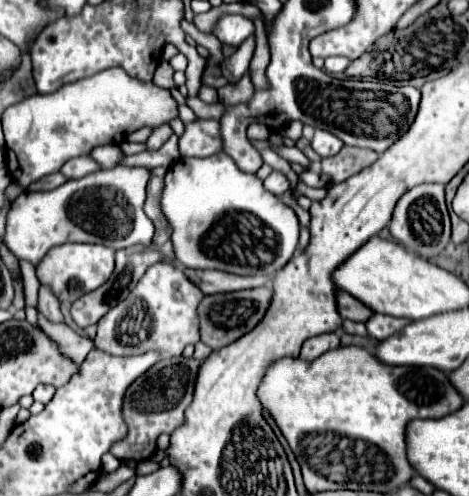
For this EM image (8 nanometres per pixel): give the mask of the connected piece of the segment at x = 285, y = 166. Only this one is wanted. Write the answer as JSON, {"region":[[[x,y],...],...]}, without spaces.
{"region":[[[268,149],[262,151],[260,155],[262,155],[264,163],[268,163],[272,169],[276,169],[276,171],[280,171],[280,173],[286,173],[286,177],[292,181],[292,187],[296,187],[296,179],[298,179],[298,175],[292,171],[287,160],[279,156],[275,151],[268,151]]]}

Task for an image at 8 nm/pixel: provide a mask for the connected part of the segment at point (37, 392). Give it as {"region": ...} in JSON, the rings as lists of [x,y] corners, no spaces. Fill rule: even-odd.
{"region":[[[38,385],[38,387],[34,389],[32,395],[34,395],[36,401],[40,401],[40,403],[48,403],[48,401],[54,397],[54,391],[56,391],[56,389],[54,389],[52,385]]]}

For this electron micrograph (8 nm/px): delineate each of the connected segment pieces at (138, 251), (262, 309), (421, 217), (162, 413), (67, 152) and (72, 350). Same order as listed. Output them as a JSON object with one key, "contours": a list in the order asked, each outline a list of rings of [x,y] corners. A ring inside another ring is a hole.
{"contours":[[[[154,167],[152,169],[152,177],[148,181],[148,199],[146,199],[144,211],[146,211],[146,215],[152,219],[152,223],[156,227],[156,233],[152,237],[152,243],[148,247],[134,245],[134,247],[126,247],[122,251],[116,251],[116,269],[110,275],[110,279],[102,287],[94,289],[94,291],[86,293],[86,297],[78,299],[72,305],[72,309],[70,309],[72,319],[78,323],[78,327],[88,327],[88,325],[98,323],[104,317],[104,313],[108,313],[118,301],[124,301],[128,297],[128,293],[134,289],[134,285],[140,281],[140,277],[146,273],[146,269],[150,265],[154,265],[154,263],[158,263],[162,259],[174,261],[174,247],[172,247],[172,239],[170,239],[172,229],[166,223],[166,217],[164,217],[164,213],[160,209],[160,197],[162,197],[162,189],[164,189],[164,175],[166,175],[166,167]]],[[[254,287],[254,289],[244,289],[244,291],[232,291],[232,293],[204,295],[196,309],[198,321],[200,321],[200,341],[212,349],[222,349],[228,343],[236,341],[238,337],[246,335],[264,317],[270,297],[272,297],[270,287]]],[[[428,183],[428,185],[418,185],[408,193],[404,193],[396,203],[396,209],[388,227],[392,237],[408,251],[418,253],[424,259],[438,255],[450,241],[450,217],[444,201],[444,185]]],[[[162,359],[126,389],[126,397],[122,403],[122,419],[128,427],[128,435],[110,447],[110,453],[116,459],[150,459],[156,451],[156,443],[152,447],[152,441],[156,441],[160,433],[172,433],[184,421],[184,409],[190,405],[194,395],[194,375],[198,373],[198,365],[198,359]]],[[[114,67],[94,77],[62,85],[50,95],[36,93],[2,113],[6,139],[6,165],[22,187],[56,173],[68,159],[88,155],[94,147],[122,143],[128,133],[142,127],[158,127],[178,117],[178,103],[168,89],[156,87],[130,77],[124,69]]],[[[38,310],[37,312],[40,325],[42,325],[42,331],[58,345],[58,351],[64,357],[68,357],[72,363],[80,365],[86,359],[86,355],[90,353],[90,349],[94,347],[94,343],[88,337],[80,337],[78,333],[74,333],[68,325],[48,323]]]]}

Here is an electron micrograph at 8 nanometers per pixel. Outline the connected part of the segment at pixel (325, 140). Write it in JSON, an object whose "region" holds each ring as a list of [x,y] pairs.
{"region":[[[316,129],[314,133],[314,139],[312,139],[312,149],[320,155],[320,157],[332,157],[334,153],[338,153],[342,149],[342,141],[332,135],[330,131],[322,131],[322,129]]]}

